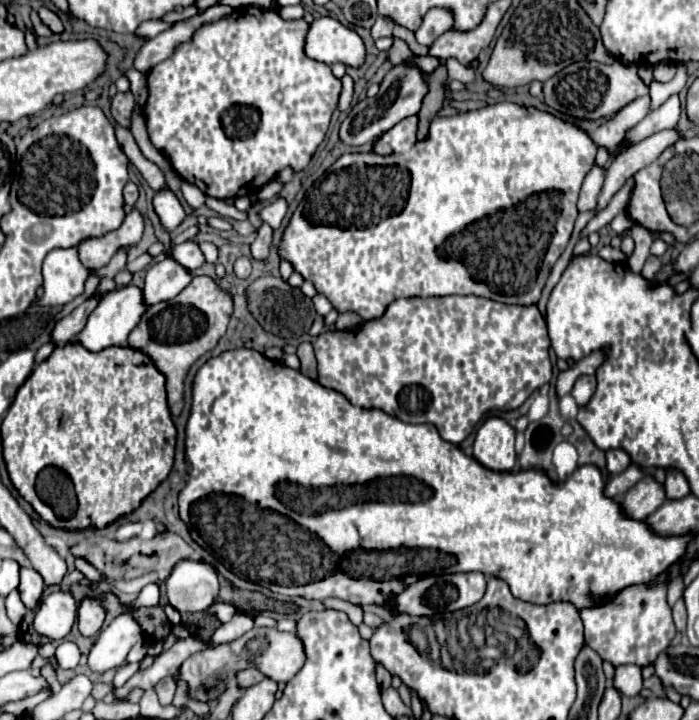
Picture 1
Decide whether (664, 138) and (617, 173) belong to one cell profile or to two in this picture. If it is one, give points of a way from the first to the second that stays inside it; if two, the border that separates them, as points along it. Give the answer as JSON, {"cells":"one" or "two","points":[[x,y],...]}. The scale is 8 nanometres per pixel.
{"cells":"one","points":[[638,152]]}

